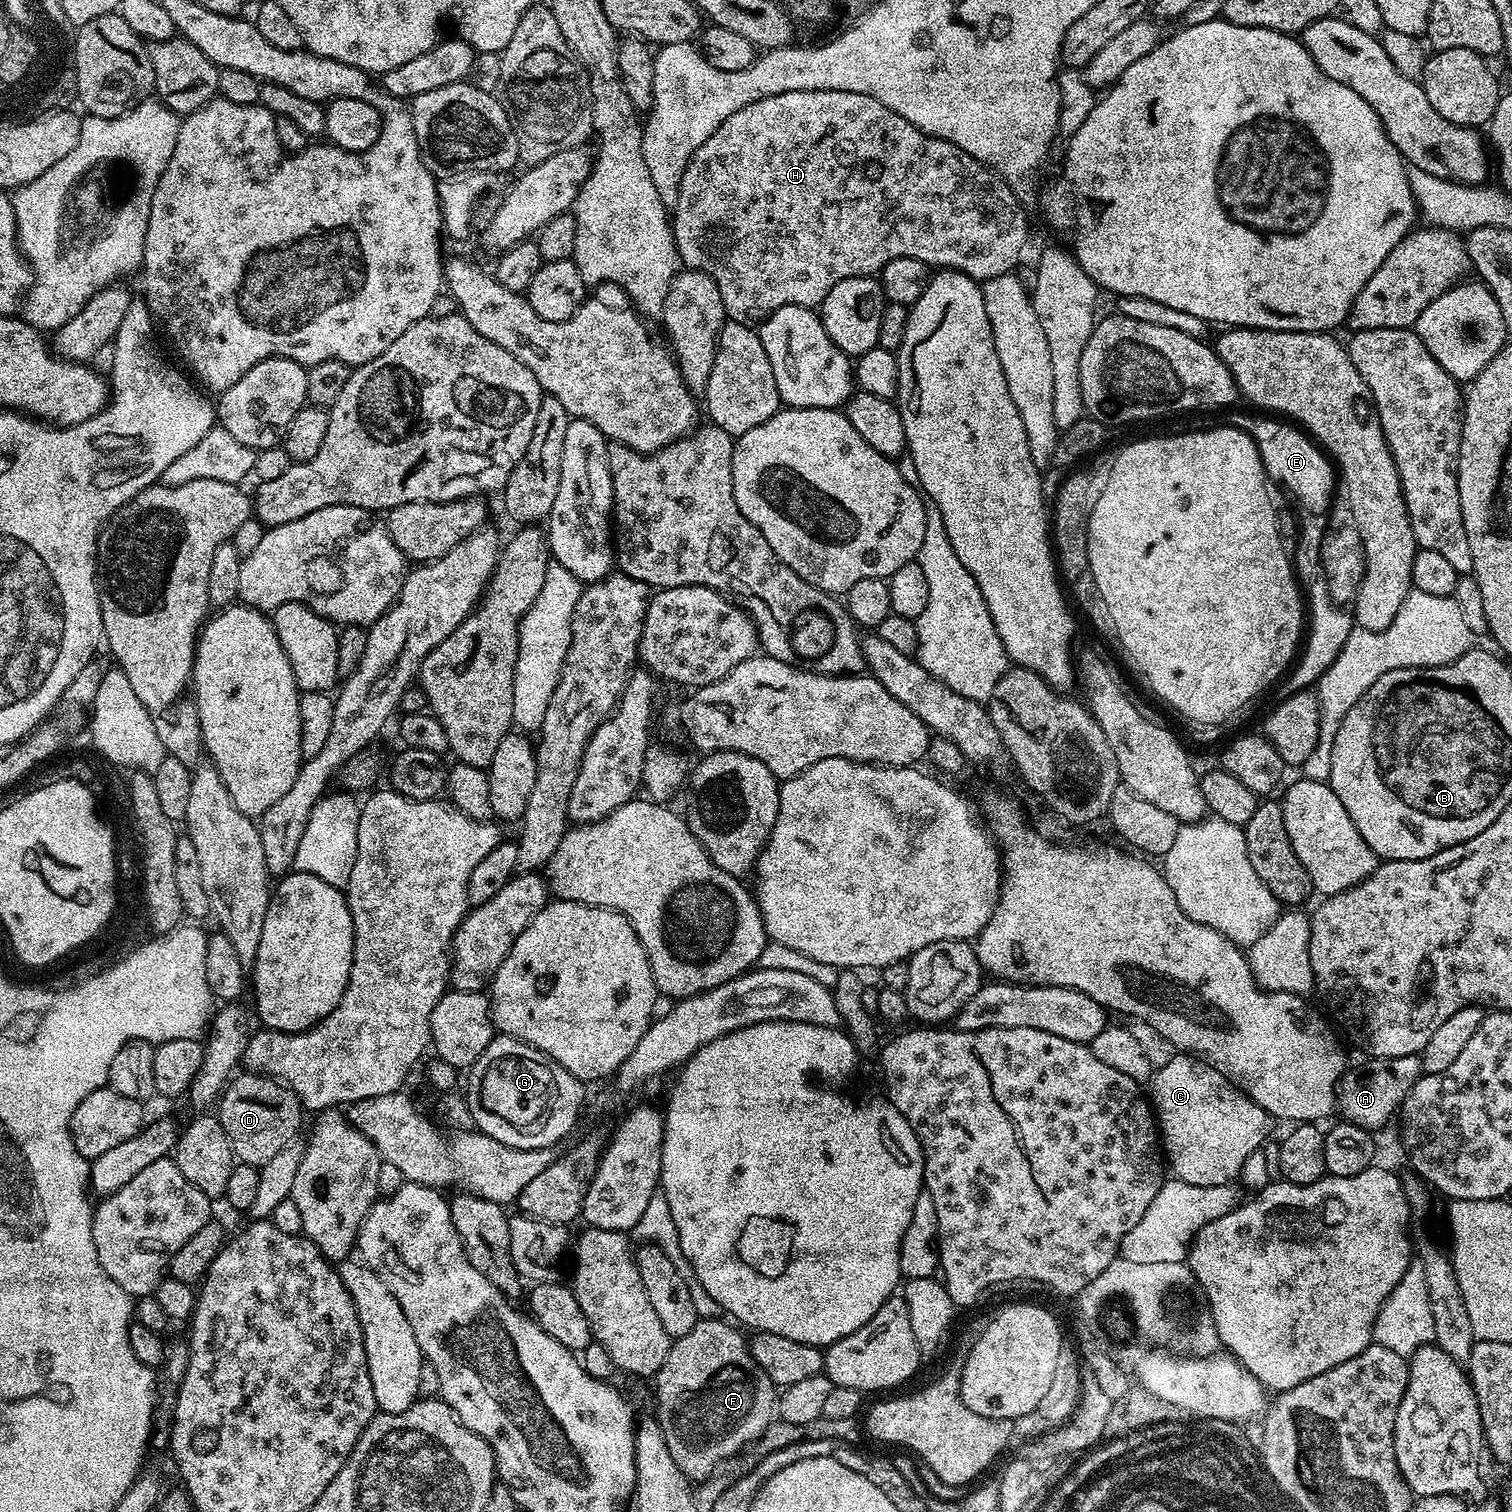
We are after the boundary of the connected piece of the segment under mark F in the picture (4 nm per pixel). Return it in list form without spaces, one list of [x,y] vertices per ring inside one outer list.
[[[724,1318],[697,1319],[690,1334],[682,1334],[673,1339],[670,1354],[666,1354],[662,1370],[654,1377],[655,1419],[660,1421],[666,1446],[674,1457],[674,1462],[678,1462],[678,1470],[685,1472],[693,1482],[707,1480],[720,1464],[740,1453],[750,1442],[754,1442],[758,1434],[762,1434],[762,1430],[766,1430],[766,1426],[774,1419],[778,1389],[766,1370],[762,1370],[762,1366],[754,1362],[749,1348],[749,1337],[744,1337],[743,1334],[745,1335],[735,1323]]]

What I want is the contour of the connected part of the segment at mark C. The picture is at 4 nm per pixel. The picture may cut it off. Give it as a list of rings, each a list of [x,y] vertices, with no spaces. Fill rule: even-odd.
[[[1172,1054],[1161,1068],[1159,1065],[1153,1071],[1150,1087],[1150,1104],[1158,1125],[1162,1152],[1175,1179],[1193,1183],[1194,1186],[1222,1186],[1233,1183],[1244,1169],[1246,1158],[1265,1147],[1264,1139],[1267,1138],[1272,1124],[1274,1125],[1273,1117],[1245,1092],[1239,1092],[1225,1076],[1218,1074],[1218,1070],[1214,1070],[1209,1064],[1203,1064],[1196,1057]]]

